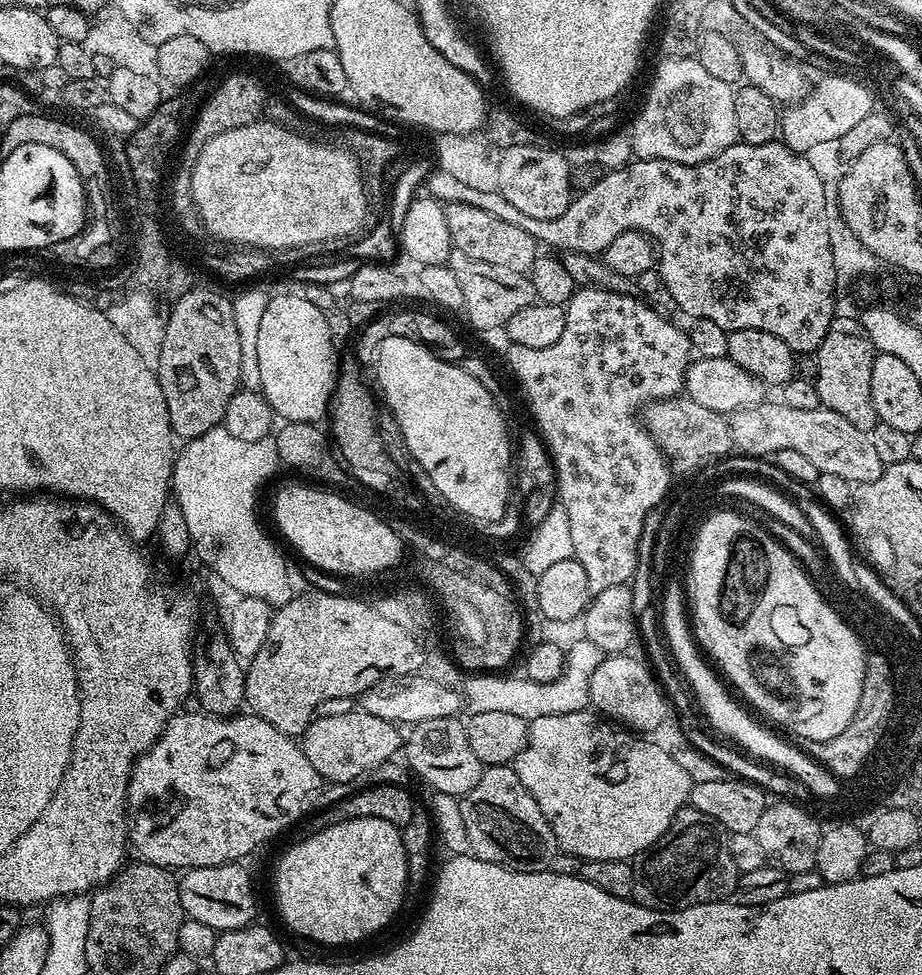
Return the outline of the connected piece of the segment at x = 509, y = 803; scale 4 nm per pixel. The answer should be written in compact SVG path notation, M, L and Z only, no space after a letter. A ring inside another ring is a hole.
M493 764L485 767L478 778L478 786L470 790L460 800L462 819L472 847L471 855L479 860L494 862L514 872L547 872L551 869L552 859L556 857L558 845L542 810L538 810L538 802L522 786L522 778L518 778L515 767L506 764Z

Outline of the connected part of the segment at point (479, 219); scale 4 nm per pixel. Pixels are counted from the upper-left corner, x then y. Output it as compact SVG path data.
M466 202L444 204L446 230L450 230L450 238L455 251L470 254L470 258L478 258L478 262L490 262L490 266L503 266L506 270L518 270L527 273L538 255L538 245L526 230L518 226L510 226L510 222L502 222L502 218L494 218L490 210L478 210L478 206L466 206Z

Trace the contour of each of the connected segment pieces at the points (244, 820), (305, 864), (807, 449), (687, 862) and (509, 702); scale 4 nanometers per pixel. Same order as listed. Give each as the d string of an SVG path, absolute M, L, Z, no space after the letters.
M203 710L196 712L181 711L172 717L172 720L162 730L159 738L153 742L151 748L145 750L132 768L132 776L128 779L128 799L133 805L144 804L147 800L168 800L171 796L180 799L180 809L173 816L164 817L162 813L144 812L140 817L133 819L130 824L130 844L137 852L141 861L156 864L159 868L169 870L187 870L189 868L205 868L206 866L218 866L243 861L243 856L248 856L259 844L275 838L279 832L284 832L300 815L306 812L304 803L310 794L314 794L321 786L320 775L314 766L310 766L310 758L306 758L303 747L293 737L287 736L282 730L278 730L270 722L251 714L237 714L234 716L209 716Z
M350 818L346 822L338 822L334 826L326 826L309 831L305 840L292 844L280 856L276 864L276 908L284 919L284 924L292 932L313 940L316 944L356 944L375 932L380 932L400 912L404 904L404 891L409 891L408 863L406 862L406 850L402 846L400 837L401 829L395 828L390 822L382 822L382 818Z
M765 400L754 407L740 408L728 418L733 447L743 455L766 458L774 456L778 450L795 450L805 455L821 473L837 475L853 485L874 482L884 473L885 464L874 449L871 435L851 425L842 414L837 414L823 406L814 410L796 410L780 400Z
M691 806L680 808L666 834L637 854L631 866L634 870L631 899L656 912L724 902L736 891L738 873L725 833L710 814L702 814L702 810Z
M577 638L572 645L567 645L564 657L564 673L554 682L534 682L520 676L508 674L472 674L467 677L462 687L462 696L472 712L483 714L493 710L503 710L518 714L518 718L534 721L546 718L550 714L570 714L583 712L589 707L590 678L594 670L604 661L606 653L594 642Z

